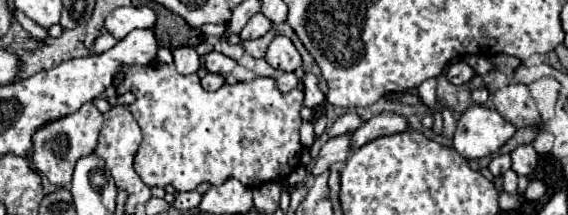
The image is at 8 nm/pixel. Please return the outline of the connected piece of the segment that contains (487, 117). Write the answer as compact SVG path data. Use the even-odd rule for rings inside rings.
M471 105L457 121L453 145L467 159L481 159L503 147L517 127L503 119L495 109Z

